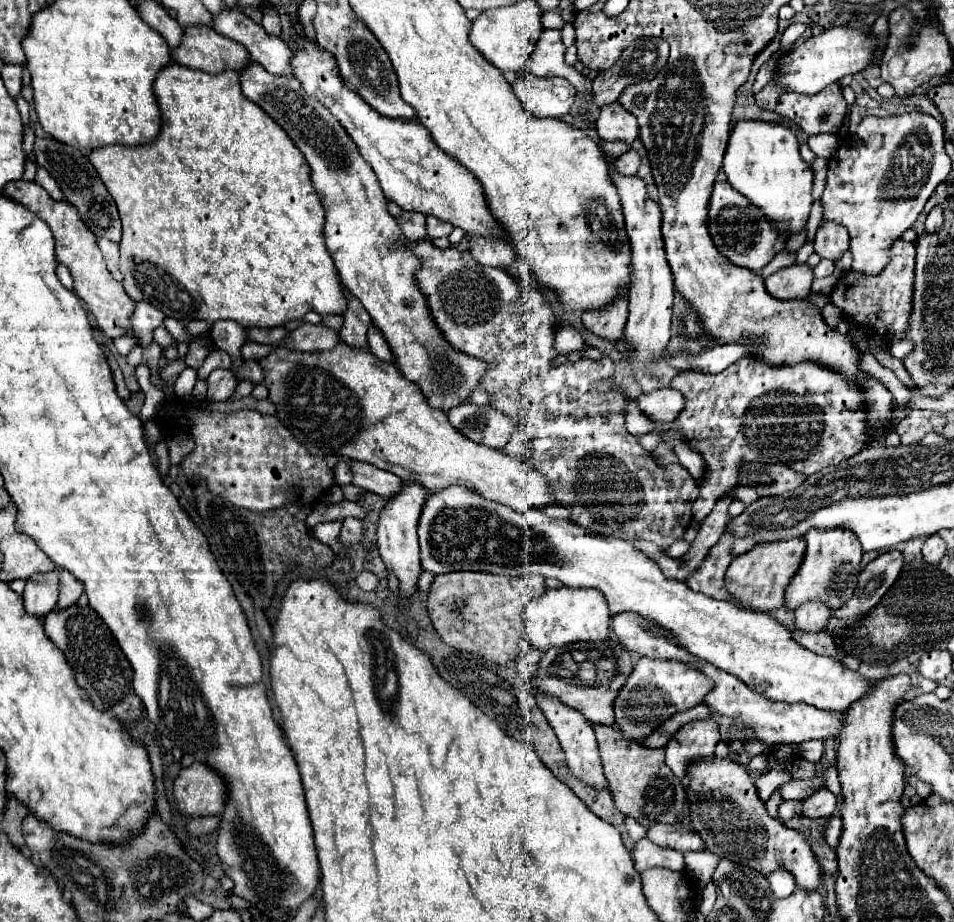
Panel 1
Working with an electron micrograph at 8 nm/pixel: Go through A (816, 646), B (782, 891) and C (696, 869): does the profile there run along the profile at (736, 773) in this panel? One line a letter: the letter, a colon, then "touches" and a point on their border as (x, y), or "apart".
A: apart
B: touches (789, 873)
C: touches (713, 853)

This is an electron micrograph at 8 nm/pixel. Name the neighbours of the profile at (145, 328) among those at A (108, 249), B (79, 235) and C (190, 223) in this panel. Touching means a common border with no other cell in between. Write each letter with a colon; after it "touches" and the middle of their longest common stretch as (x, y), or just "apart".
A: apart
B: touches (129, 320)
C: touches (152, 305)

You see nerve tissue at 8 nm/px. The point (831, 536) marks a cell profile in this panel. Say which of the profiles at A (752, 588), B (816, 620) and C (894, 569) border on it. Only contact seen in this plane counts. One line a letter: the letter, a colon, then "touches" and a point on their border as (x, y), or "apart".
A: touches (796, 571)
B: touches (815, 601)
C: touches (852, 595)

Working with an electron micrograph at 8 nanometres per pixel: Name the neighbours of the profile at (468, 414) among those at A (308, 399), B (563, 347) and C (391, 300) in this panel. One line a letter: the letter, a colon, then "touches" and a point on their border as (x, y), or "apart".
A: touches (467, 437)
B: apart
C: touches (457, 405)

